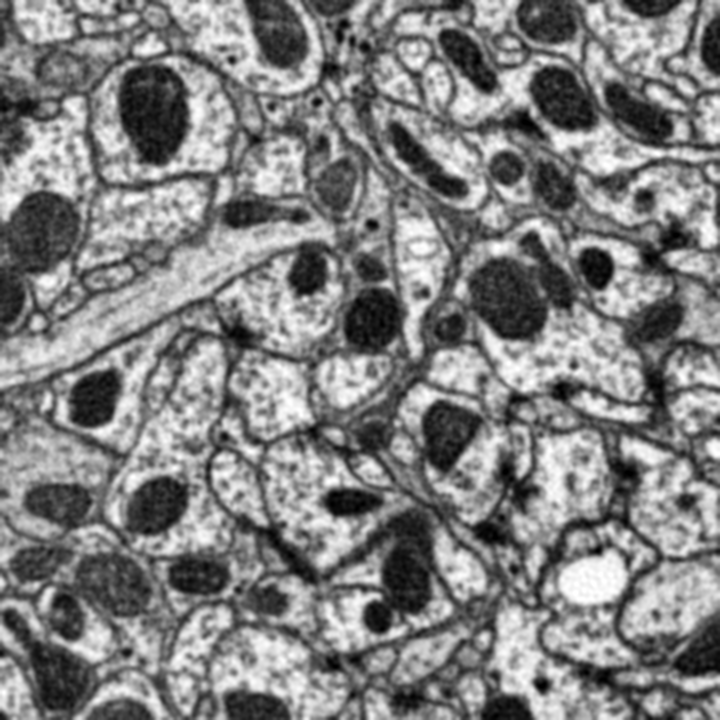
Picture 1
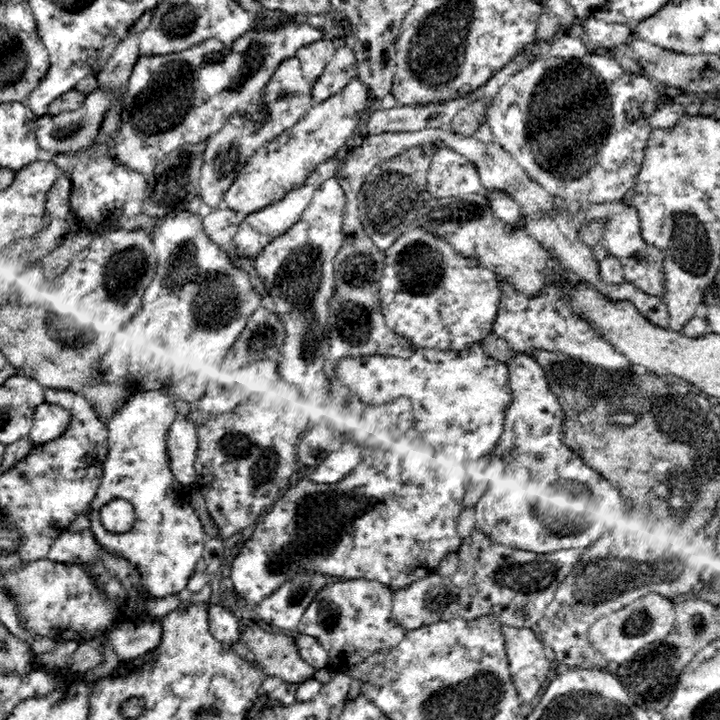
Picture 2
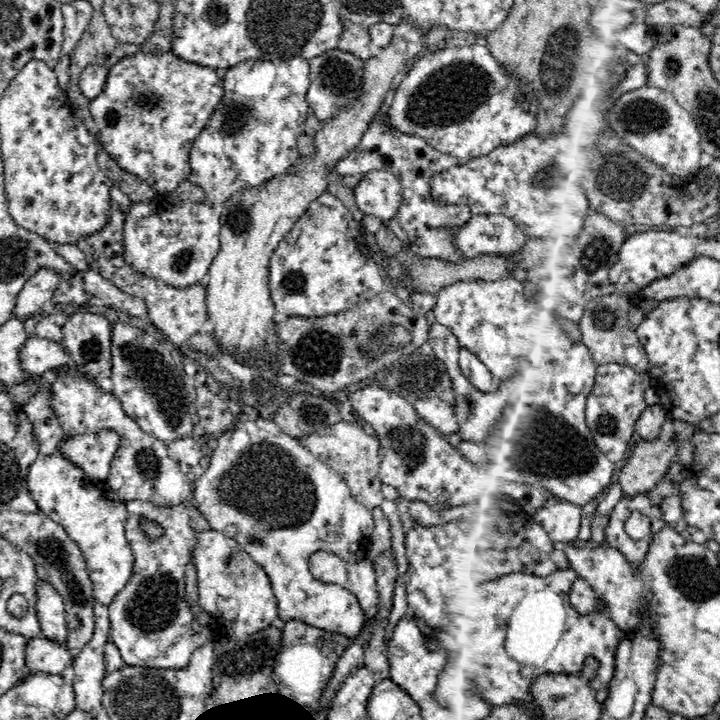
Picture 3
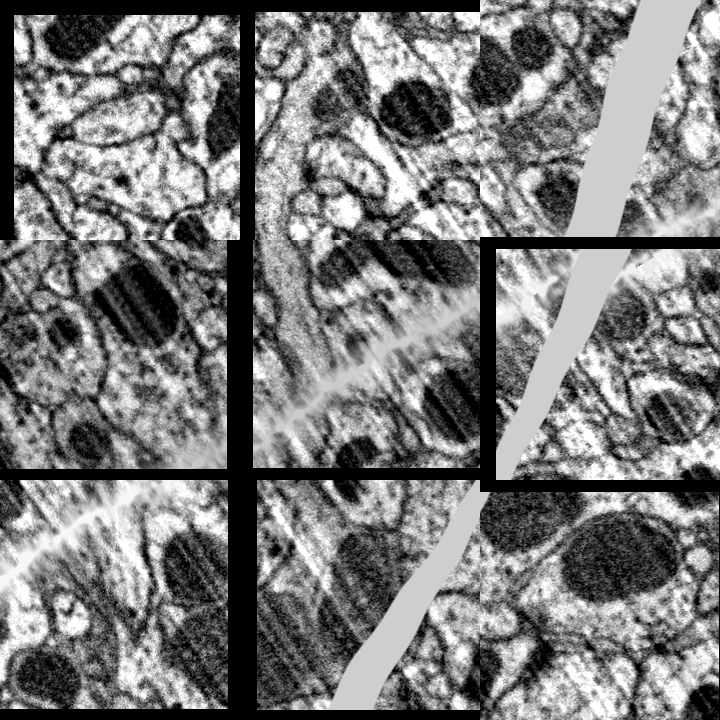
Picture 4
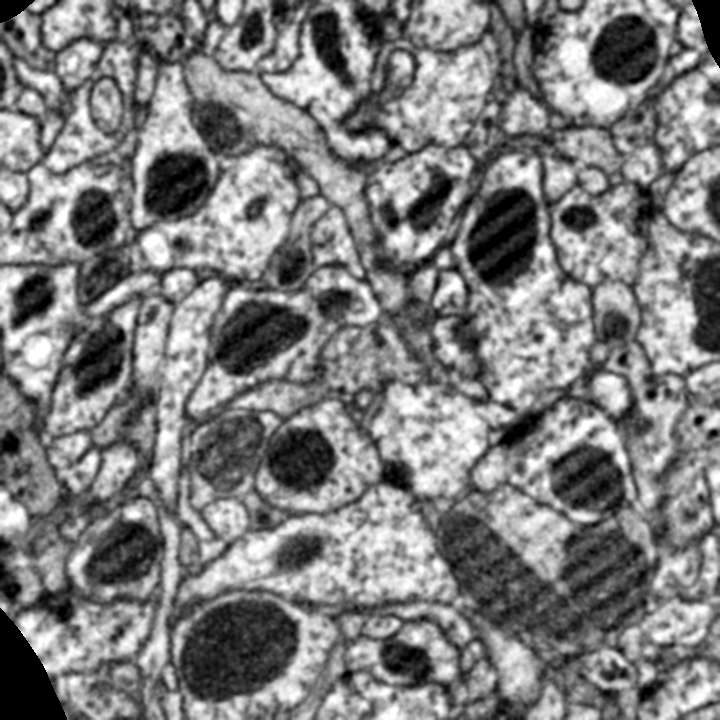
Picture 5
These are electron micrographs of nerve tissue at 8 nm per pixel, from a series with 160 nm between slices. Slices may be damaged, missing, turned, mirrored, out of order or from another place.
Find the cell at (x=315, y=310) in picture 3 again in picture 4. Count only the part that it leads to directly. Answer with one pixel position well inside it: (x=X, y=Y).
(x=455, y=406)

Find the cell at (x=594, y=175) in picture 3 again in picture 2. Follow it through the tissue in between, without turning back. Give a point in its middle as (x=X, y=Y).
(x=623, y=566)

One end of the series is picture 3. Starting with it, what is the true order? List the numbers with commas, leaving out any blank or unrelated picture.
3, 1, 2, 5, 4

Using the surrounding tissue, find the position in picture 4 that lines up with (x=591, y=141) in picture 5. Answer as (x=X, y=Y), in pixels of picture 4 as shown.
(x=24, y=275)

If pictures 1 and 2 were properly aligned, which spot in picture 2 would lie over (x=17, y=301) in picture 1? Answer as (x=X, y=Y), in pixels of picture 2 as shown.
(x=709, y=304)

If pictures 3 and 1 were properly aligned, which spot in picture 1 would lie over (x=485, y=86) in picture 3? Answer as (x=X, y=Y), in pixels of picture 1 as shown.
(x=77, y=437)

